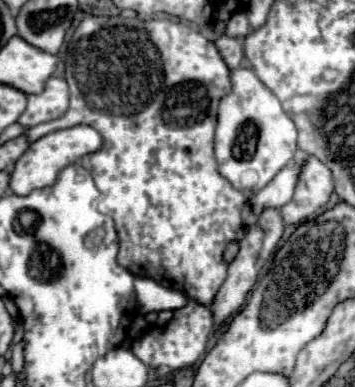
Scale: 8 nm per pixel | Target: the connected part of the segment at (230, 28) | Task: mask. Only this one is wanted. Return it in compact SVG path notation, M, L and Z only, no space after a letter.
M235 12L225 26L225 34L231 38L245 38L249 34L249 20L245 12Z

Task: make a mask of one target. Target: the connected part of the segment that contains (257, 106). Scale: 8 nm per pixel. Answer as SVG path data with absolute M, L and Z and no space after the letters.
M247 68L233 70L231 84L233 84L231 94L223 96L219 104L219 122L215 130L215 158L219 164L221 176L225 176L235 190L257 192L265 188L273 180L273 176L293 160L293 154L297 150L297 128L293 120L281 108L275 94L255 76L253 70L247 70Z

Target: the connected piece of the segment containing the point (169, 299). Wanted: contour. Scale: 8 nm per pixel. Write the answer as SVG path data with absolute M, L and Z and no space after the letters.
M137 278L135 290L137 290L137 300L143 314L161 312L161 310L179 310L189 300L187 296L183 296L183 292L163 288L151 278Z

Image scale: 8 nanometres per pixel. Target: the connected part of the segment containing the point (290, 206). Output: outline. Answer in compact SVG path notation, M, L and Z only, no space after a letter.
M315 156L303 162L303 172L299 172L299 184L295 184L293 198L281 208L285 224L301 224L313 218L313 212L323 208L333 194L333 178L325 164Z

